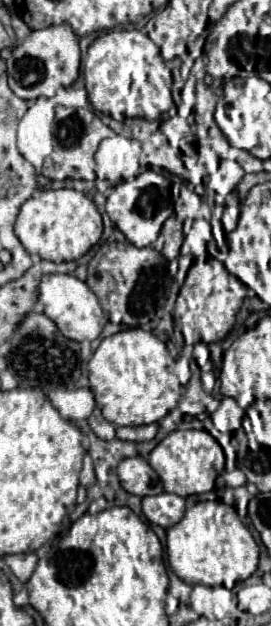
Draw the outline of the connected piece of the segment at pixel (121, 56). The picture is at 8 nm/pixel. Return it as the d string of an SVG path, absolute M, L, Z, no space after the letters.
M116 29L102 33L90 47L82 61L81 71L92 107L116 121L126 117L158 119L174 101L170 95L172 73L164 63L154 41L138 29Z

